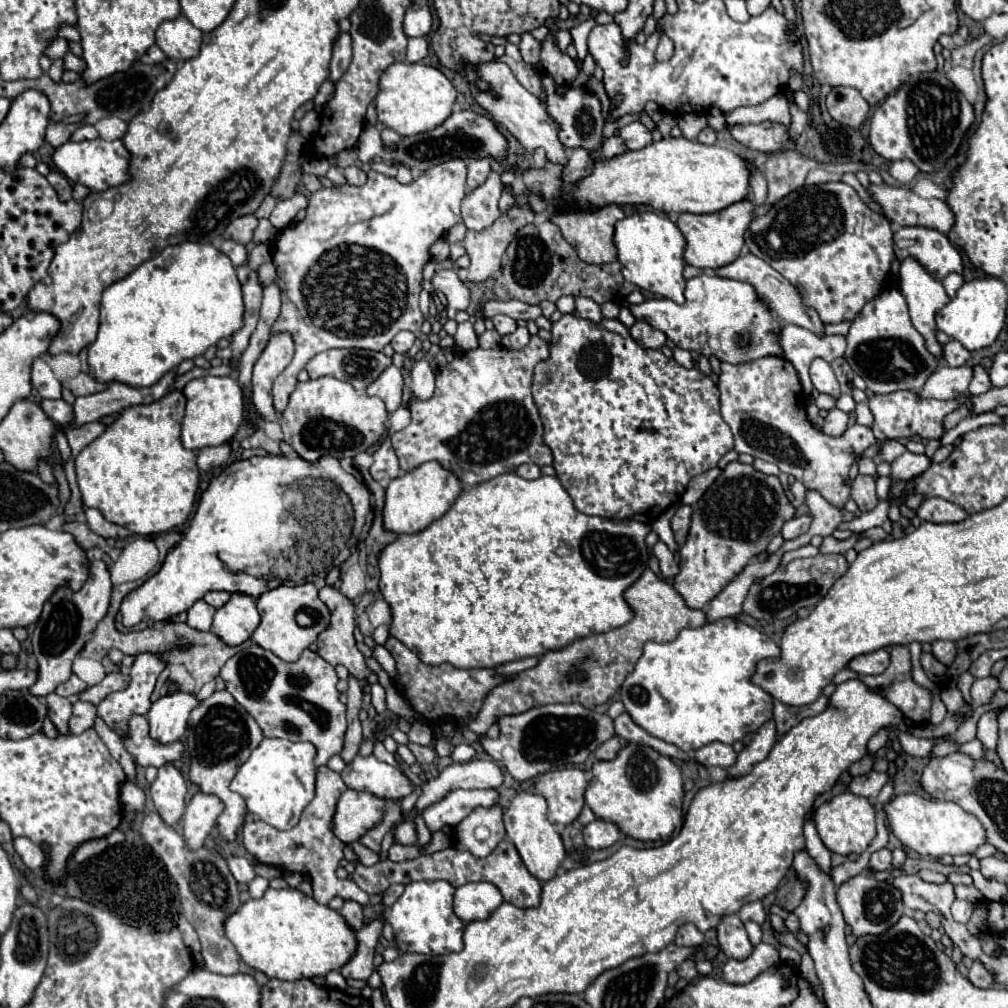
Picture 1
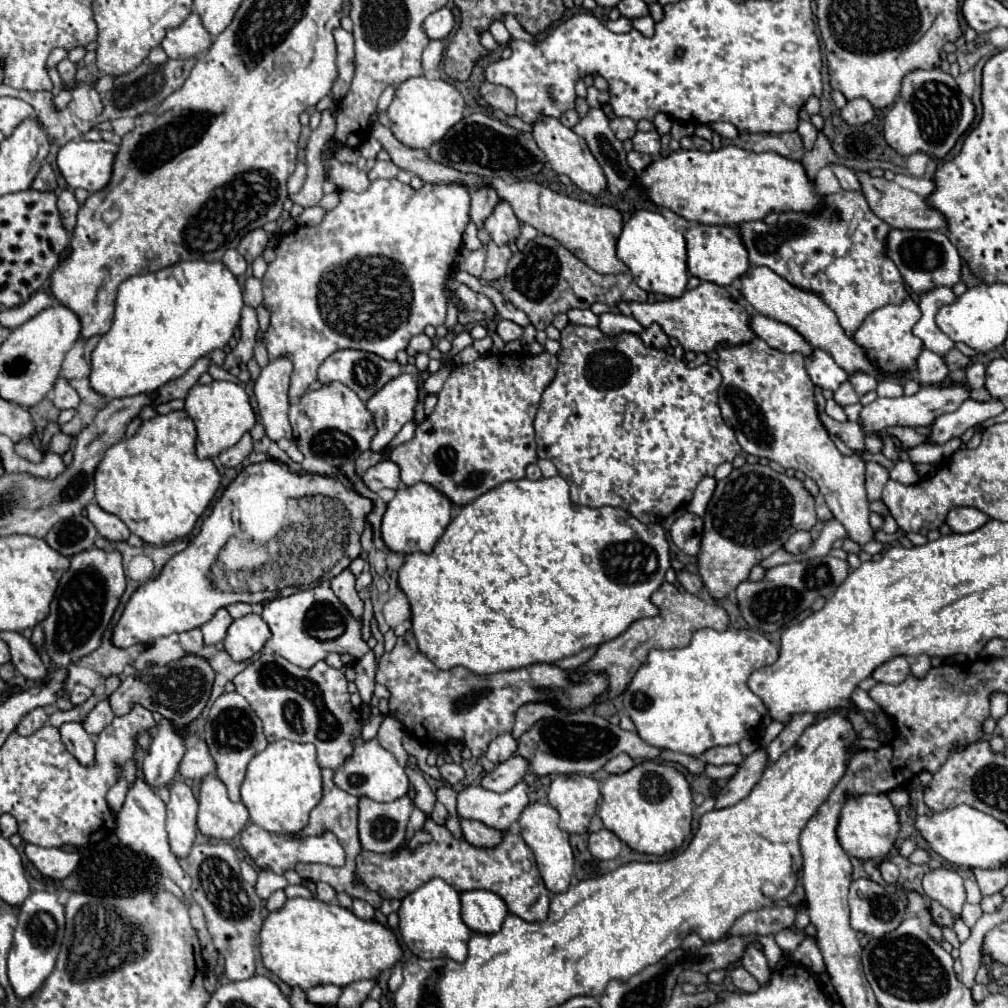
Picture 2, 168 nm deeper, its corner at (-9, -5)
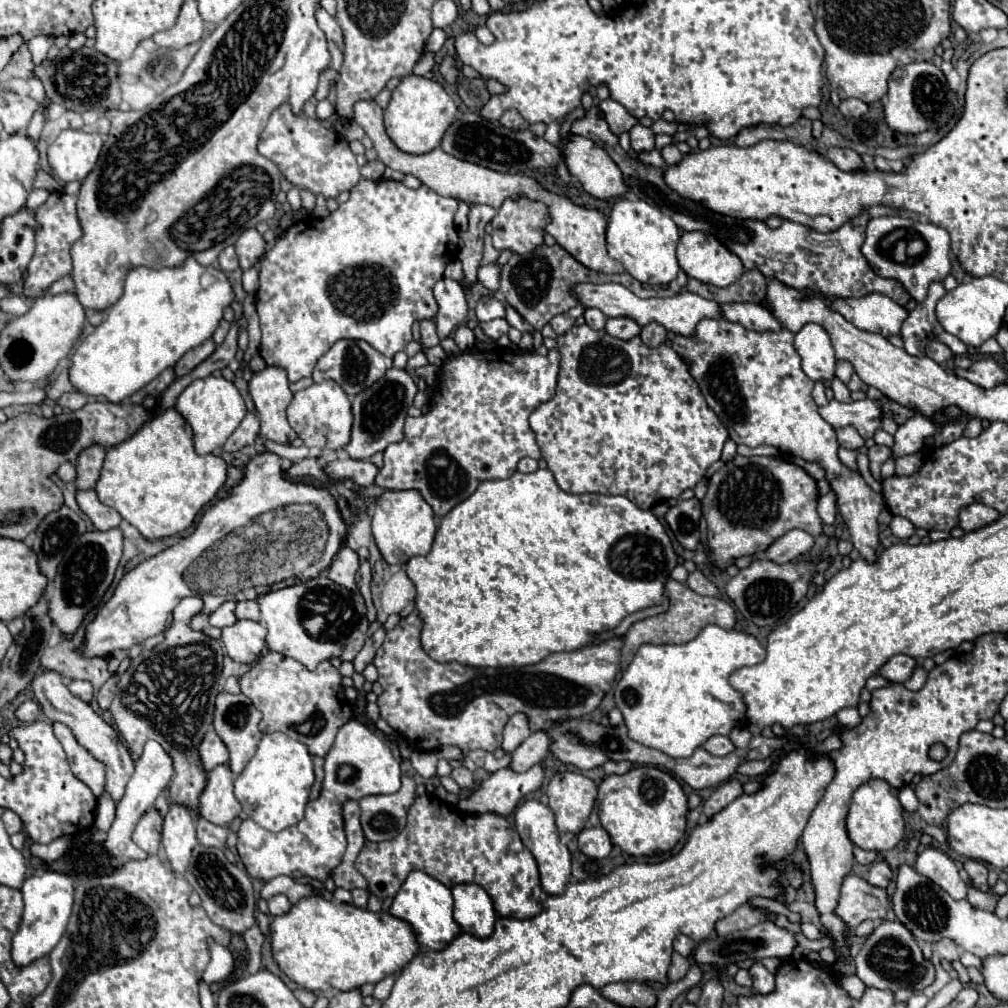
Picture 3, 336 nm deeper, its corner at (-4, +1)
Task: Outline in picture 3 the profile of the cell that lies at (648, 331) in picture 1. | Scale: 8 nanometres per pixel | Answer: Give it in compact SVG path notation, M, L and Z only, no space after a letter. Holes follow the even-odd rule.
M651 322L651 324L643 326L643 330L641 330L641 340L643 340L647 346L657 348L657 346L661 346L661 344L667 340L667 330L665 330L661 324Z

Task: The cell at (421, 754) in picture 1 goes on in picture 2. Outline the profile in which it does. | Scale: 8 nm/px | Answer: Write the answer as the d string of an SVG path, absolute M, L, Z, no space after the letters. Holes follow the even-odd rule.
M444 762L440 768L440 776L448 782L448 784L456 784L464 778L464 770L460 764L454 764L454 762Z

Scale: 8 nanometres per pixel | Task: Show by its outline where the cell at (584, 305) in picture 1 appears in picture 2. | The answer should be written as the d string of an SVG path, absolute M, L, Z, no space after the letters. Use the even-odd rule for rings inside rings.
M600 314L600 324L598 328L608 334L608 336L618 336L622 332L634 332L640 334L644 328L632 318L632 316L624 316L624 314Z

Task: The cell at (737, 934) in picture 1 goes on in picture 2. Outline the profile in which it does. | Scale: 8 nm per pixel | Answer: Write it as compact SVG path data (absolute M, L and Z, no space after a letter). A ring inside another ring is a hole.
M748 944L748 946L746 946L744 956L742 956L742 966L744 966L760 984L766 984L766 982L770 980L770 976L772 976L764 954L762 954L754 944Z

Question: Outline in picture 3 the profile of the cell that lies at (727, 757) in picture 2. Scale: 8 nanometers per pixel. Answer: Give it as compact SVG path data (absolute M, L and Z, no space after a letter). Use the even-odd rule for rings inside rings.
M711 736L711 738L703 744L703 748L705 748L707 752L715 754L715 756L727 756L731 750L735 750L733 742L731 742L727 736Z

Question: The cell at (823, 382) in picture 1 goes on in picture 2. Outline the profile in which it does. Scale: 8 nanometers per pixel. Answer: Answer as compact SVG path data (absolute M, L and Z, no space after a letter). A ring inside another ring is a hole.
M816 348L810 358L806 358L806 370L816 386L832 392L836 392L838 386L848 380L848 374L832 360L828 352L820 348Z

